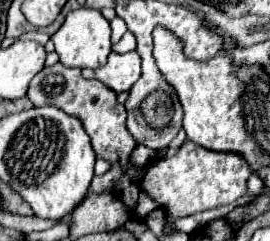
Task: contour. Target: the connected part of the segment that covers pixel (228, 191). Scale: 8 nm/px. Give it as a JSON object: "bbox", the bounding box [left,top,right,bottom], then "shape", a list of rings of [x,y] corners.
{"bbox":[27,63,251,225],"shape":[[[61,63],[43,67],[33,77],[27,97],[35,107],[53,105],[81,119],[97,157],[111,163],[111,169],[105,175],[93,177],[91,189],[95,193],[113,191],[139,217],[147,217],[153,209],[165,209],[167,225],[171,225],[171,221],[177,217],[187,217],[205,209],[233,203],[247,191],[247,177],[251,171],[245,161],[241,161],[241,155],[209,151],[193,141],[185,141],[181,151],[177,151],[171,159],[157,159],[145,169],[133,169],[129,155],[137,143],[125,127],[125,107],[117,103],[117,95],[105,89],[105,85],[101,85],[97,79],[85,79],[79,67],[65,67]]]}

